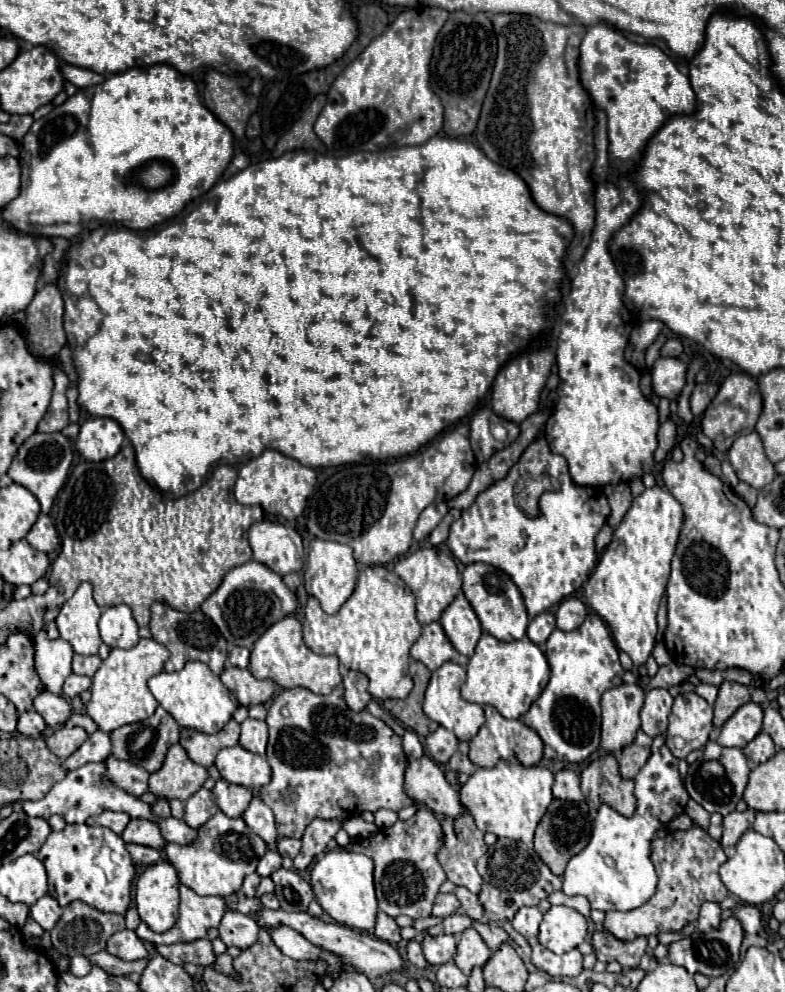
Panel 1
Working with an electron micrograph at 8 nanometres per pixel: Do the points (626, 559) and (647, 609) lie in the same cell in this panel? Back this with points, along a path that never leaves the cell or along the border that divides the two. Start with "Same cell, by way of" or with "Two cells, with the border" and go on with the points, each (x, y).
Same cell, by way of (644, 596)

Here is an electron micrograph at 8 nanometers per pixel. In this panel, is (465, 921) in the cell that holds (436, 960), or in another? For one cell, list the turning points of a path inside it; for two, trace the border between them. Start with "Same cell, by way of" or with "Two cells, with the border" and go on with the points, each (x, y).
Two cells, with the border (425, 933), (430, 934), (431, 936), (440, 936), (441, 934), (448, 934), (456, 936), (457, 938)

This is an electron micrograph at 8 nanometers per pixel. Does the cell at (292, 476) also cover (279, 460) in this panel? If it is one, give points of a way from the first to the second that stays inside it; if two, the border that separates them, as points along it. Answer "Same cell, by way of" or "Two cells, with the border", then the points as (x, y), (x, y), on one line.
Same cell, by way of (291, 465)

